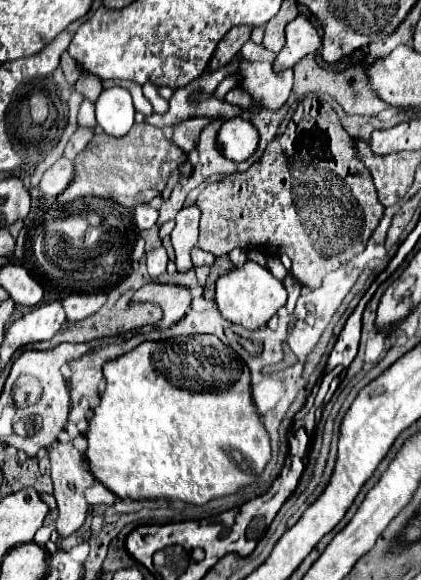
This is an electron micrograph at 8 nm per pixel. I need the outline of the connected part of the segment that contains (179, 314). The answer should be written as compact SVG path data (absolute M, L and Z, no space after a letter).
M148 283L136 291L136 301L152 301L162 307L162 319L158 327L166 329L178 323L190 307L190 291L186 287L170 283Z

